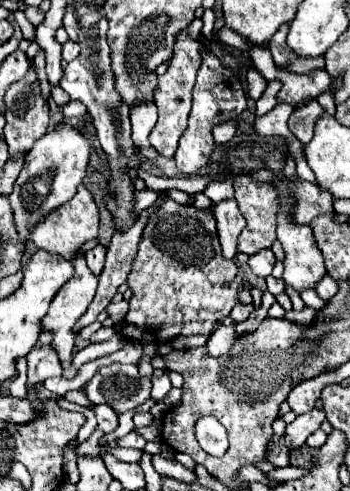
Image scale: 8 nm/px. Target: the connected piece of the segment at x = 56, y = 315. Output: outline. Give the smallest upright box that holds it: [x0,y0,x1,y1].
[40,253,98,379]

